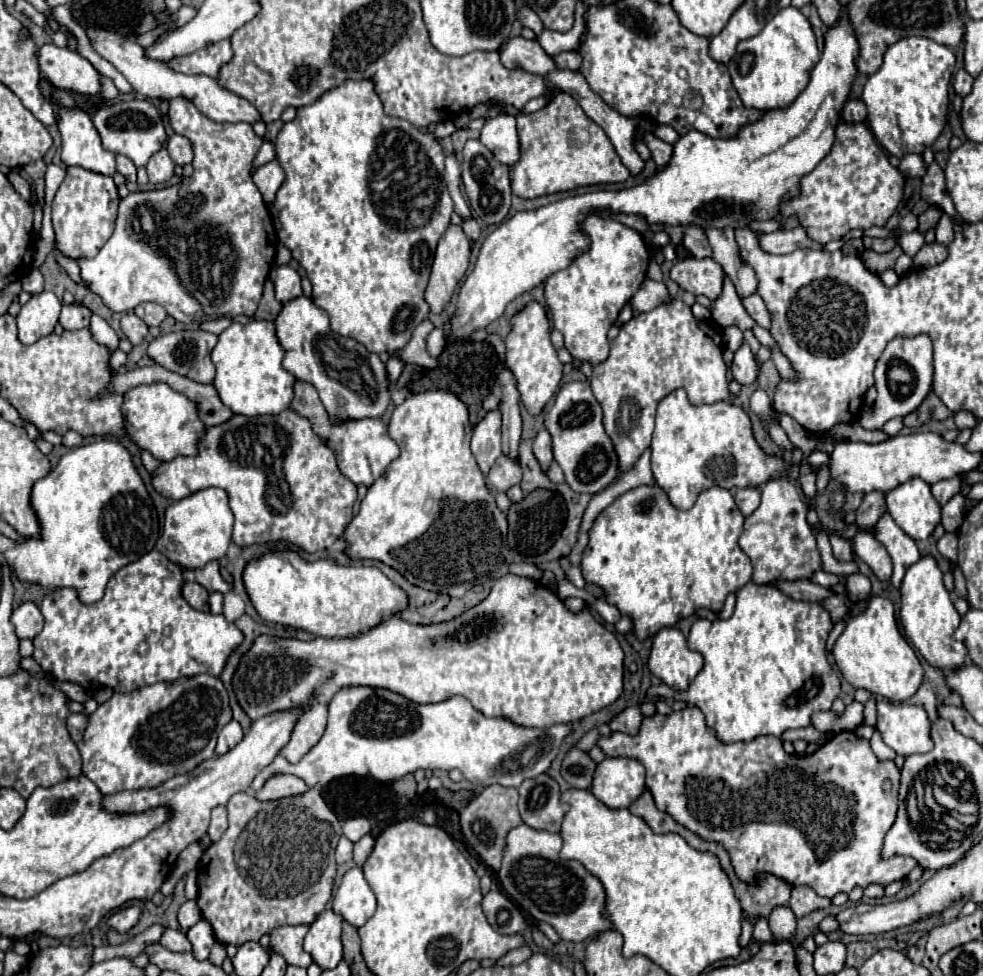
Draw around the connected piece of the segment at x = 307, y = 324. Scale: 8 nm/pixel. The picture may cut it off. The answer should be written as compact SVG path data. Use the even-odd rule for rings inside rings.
M298 296L286 302L276 318L276 336L284 348L282 366L298 380L312 384L332 420L348 418L380 418L388 406L388 380L384 364L378 354L368 352L352 338L334 334L326 312L322 312L310 298Z

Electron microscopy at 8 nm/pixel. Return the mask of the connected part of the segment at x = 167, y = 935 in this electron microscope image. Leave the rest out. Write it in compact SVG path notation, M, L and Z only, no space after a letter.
M170 928L164 930L164 934L160 938L160 944L164 948L172 950L172 952L190 952L192 950L190 940L186 938L186 934L180 932L180 930L170 930Z

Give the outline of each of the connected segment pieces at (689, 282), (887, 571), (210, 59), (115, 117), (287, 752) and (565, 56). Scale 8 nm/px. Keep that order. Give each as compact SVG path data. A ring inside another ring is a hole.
M684 258L672 268L672 280L692 294L704 294L716 300L722 292L722 266L712 258Z
M870 532L856 534L854 552L862 562L866 562L870 566L870 570L876 574L878 580L882 580L882 582L890 580L890 574L892 574L890 554Z
M228 40L210 44L202 50L196 50L194 54L186 54L182 58L172 58L170 62L166 62L166 66L174 72L182 72L182 74L204 74L210 78L218 78L218 70L230 62L230 58L234 58L232 46Z
M128 100L112 106L104 106L94 114L94 126L102 138L102 146L114 154L128 156L134 166L146 166L148 158L166 144L166 132L158 108L148 100Z
M310 704L294 724L290 742L280 750L288 762L298 762L324 734L326 730L326 718L328 718L328 706L326 704Z
M562 52L558 56L554 56L554 62L560 68L568 68L568 70L580 70L582 64L582 56L578 52Z

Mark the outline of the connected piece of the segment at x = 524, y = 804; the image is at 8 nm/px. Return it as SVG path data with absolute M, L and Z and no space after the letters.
M540 774L522 782L520 790L520 818L534 830L560 832L564 806L560 804L560 790L556 780L548 774Z

